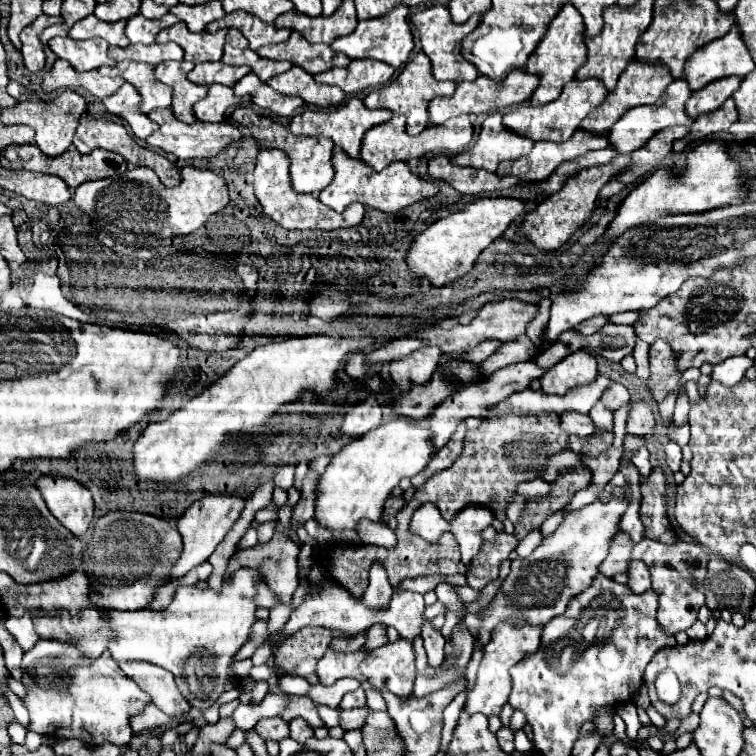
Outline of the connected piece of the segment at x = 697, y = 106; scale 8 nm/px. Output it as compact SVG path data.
M722 78L720 82L710 82L708 86L704 86L704 90L696 90L690 96L690 100L686 102L688 114L692 118L696 118L698 114L720 108L724 104L724 100L730 98L738 90L740 82L742 82L742 78Z

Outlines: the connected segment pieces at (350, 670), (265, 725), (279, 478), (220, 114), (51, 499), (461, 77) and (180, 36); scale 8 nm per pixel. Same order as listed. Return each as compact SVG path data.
M328 648L328 652L320 658L318 670L316 670L320 684L330 686L340 678L362 680L360 662L364 662L368 654L370 654L368 648L362 648L356 652L336 652L334 648Z
M280 716L276 718L262 718L256 722L256 726L252 728L256 730L256 734L260 734L264 740L282 740L288 738L288 722L282 720Z
M282 466L274 476L274 486L288 490L292 486L292 476L294 476L294 466Z
M210 86L204 100L196 102L192 108L196 118L202 122L222 122L226 118L226 112L232 112L240 104L240 98L234 96L232 88L228 86Z
M42 476L36 480L36 488L62 526L76 536L82 536L88 530L94 516L94 502L86 486L72 478Z
M432 6L428 10L420 10L420 12L414 12L410 16L410 22L412 26L418 30L420 34L420 42L422 42L422 52L430 58L432 62L432 74L436 80L452 80L452 82L472 82L476 76L478 76L478 70L466 62L460 54L460 42L466 34L470 34L476 26L478 26L478 20L480 16L472 16L468 22L456 26L452 24L452 18L450 18L450 12L446 6Z
M178 22L166 30L162 30L156 36L156 42L176 42L184 50L184 60L188 62L220 62L222 58L222 46L224 46L226 30L220 30L216 34L190 32L184 22Z

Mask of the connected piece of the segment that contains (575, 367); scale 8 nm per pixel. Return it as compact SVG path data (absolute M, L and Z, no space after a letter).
M578 350L566 356L564 360L560 360L556 366L552 366L540 378L540 384L542 384L542 392L564 396L576 386L590 384L596 376L598 376L596 358L586 350Z

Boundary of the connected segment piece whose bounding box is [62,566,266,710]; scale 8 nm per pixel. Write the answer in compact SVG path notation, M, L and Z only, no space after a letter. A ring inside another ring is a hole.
M240 566L230 580L226 580L220 592L206 588L178 588L172 604L164 610L136 610L120 612L110 610L112 626L108 628L98 618L100 614L94 608L82 612L80 624L70 624L68 614L62 612L64 628L70 634L72 642L88 658L98 658L104 650L110 650L114 660L146 660L158 666L168 668L176 676L176 684L182 696L196 708L208 708L224 692L228 680L228 668L236 652L246 644L250 628L256 618L256 592L258 584L266 582L258 568ZM196 588L196 590L194 590ZM210 676L210 680L208 680ZM198 682L198 684L196 684Z

